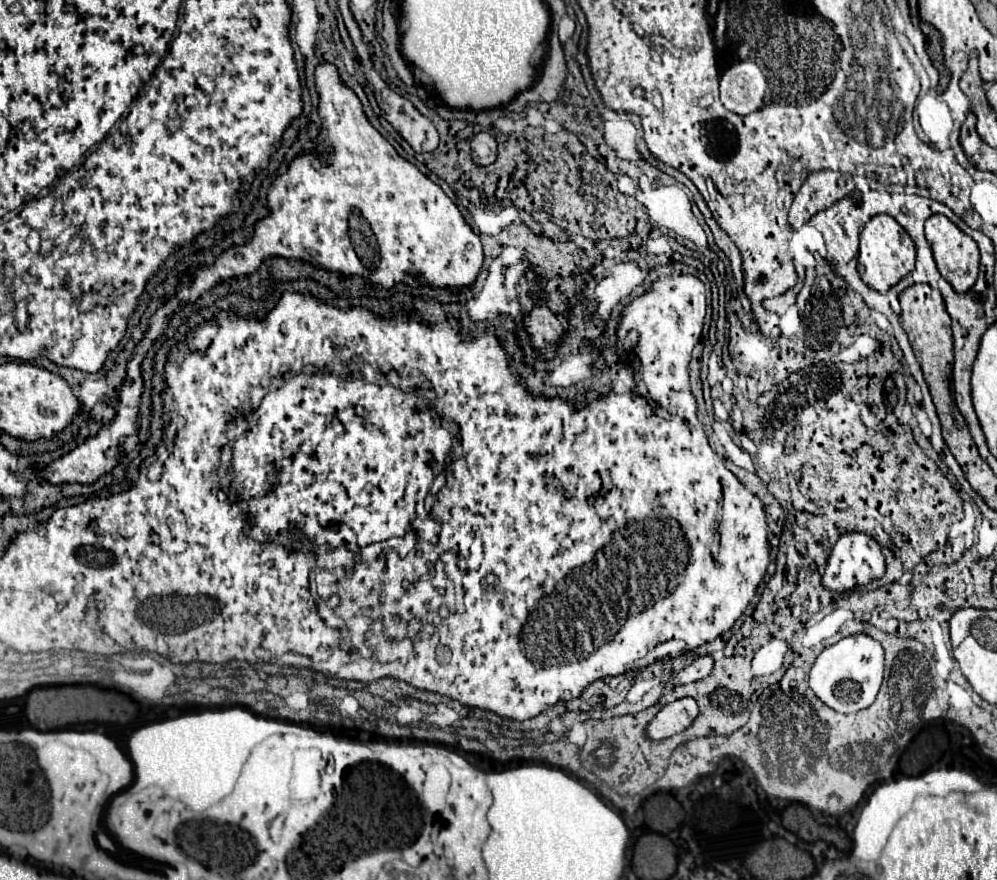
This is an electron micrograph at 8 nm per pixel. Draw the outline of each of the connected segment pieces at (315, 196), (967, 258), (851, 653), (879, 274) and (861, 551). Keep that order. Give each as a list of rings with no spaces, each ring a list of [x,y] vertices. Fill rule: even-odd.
[[[326,63],[316,67],[316,89],[320,93],[318,113],[328,129],[328,135],[320,139],[320,145],[326,147],[328,155],[312,153],[292,161],[288,173],[280,175],[268,191],[268,207],[272,213],[256,223],[254,239],[248,245],[224,251],[214,265],[201,265],[193,271],[193,275],[189,269],[184,272],[176,297],[152,315],[152,325],[146,331],[146,337],[134,349],[114,421],[102,427],[94,439],[88,439],[84,445],[48,465],[42,471],[46,481],[94,483],[120,465],[120,439],[130,433],[138,433],[140,429],[140,397],[144,391],[142,361],[154,341],[164,333],[170,319],[182,305],[198,301],[206,291],[226,279],[256,273],[268,257],[298,259],[344,277],[364,276],[377,290],[406,283],[410,287],[430,285],[434,289],[458,293],[476,283],[484,261],[482,243],[464,221],[458,207],[436,183],[422,175],[416,165],[402,159],[396,149],[368,123],[358,97],[352,89],[340,83],[334,65]],[[354,209],[358,209],[368,219],[370,227],[374,227],[372,231],[378,241],[380,263],[373,270],[356,257],[350,243],[348,217]]]
[[[932,215],[926,221],[926,239],[932,247],[936,265],[940,275],[954,287],[956,293],[966,293],[970,287],[976,283],[978,277],[978,265],[980,265],[980,255],[978,255],[978,245],[972,237],[962,233],[948,217],[944,215]]]
[[[870,635],[844,637],[826,647],[814,661],[810,671],[810,689],[838,713],[858,713],[868,709],[882,685],[884,675],[884,649]]]
[[[888,215],[872,217],[860,235],[860,255],[858,255],[858,273],[862,281],[874,291],[886,293],[894,287],[902,277],[914,271],[916,265],[916,247],[910,235]]]
[[[852,531],[844,533],[832,547],[826,571],[822,575],[822,585],[834,593],[846,593],[858,585],[868,585],[880,579],[884,573],[886,573],[886,559],[882,553],[882,545],[872,535]]]

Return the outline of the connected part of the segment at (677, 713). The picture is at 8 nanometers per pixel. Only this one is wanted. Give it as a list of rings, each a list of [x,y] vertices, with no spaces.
[[[684,697],[664,705],[658,711],[658,741],[684,731],[686,727],[690,727],[690,723],[694,723],[696,717],[698,717],[698,705],[694,699]]]

